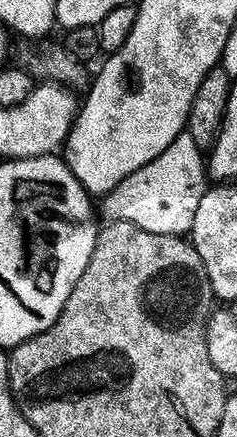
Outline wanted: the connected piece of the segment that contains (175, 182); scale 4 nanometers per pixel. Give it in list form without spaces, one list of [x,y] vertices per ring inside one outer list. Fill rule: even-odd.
[[[186,132],[177,136],[177,140],[173,140],[173,144],[169,144],[169,148],[165,148],[165,152],[161,152],[161,156],[157,156],[153,160],[149,160],[149,164],[145,164],[141,168],[137,168],[137,172],[133,172],[129,176],[125,176],[121,180],[121,184],[117,184],[117,188],[113,188],[107,194],[102,195],[103,210],[101,206],[101,214],[107,222],[128,222],[129,224],[137,224],[137,228],[145,228],[145,232],[161,232],[162,234],[178,234],[186,235],[190,231],[193,224],[193,216],[197,216],[197,204],[201,204],[201,196],[209,189],[209,170],[205,165],[204,151],[199,149],[197,140],[193,140],[193,136]]]

